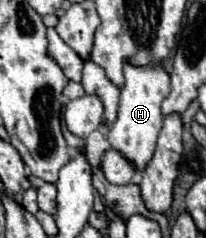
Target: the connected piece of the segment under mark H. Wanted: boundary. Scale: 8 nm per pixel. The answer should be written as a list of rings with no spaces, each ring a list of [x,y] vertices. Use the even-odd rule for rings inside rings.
[[[127,64],[123,72],[125,72],[125,84],[121,88],[119,112],[115,124],[107,134],[107,140],[113,150],[117,150],[139,172],[143,172],[149,160],[153,158],[157,136],[163,126],[161,102],[169,94],[169,74],[165,72],[163,66],[133,66],[133,64]]]

